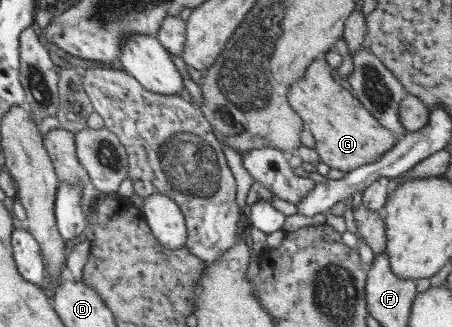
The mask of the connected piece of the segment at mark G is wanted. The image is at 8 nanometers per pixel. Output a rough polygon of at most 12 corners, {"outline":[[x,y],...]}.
{"outline":[[323,57],[290,86],[321,162],[350,172],[397,137]]}

